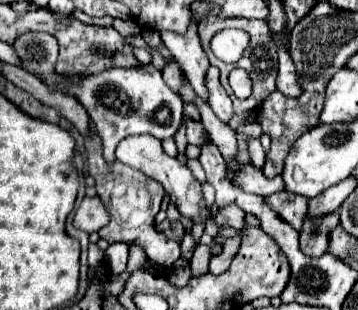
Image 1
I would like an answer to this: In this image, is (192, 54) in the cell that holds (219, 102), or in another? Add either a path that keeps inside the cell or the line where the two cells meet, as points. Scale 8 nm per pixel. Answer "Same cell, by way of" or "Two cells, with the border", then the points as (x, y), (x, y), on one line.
Two cells, with the border (207, 101), (208, 89), (205, 83), (205, 75), (207, 74), (208, 68), (211, 65)

